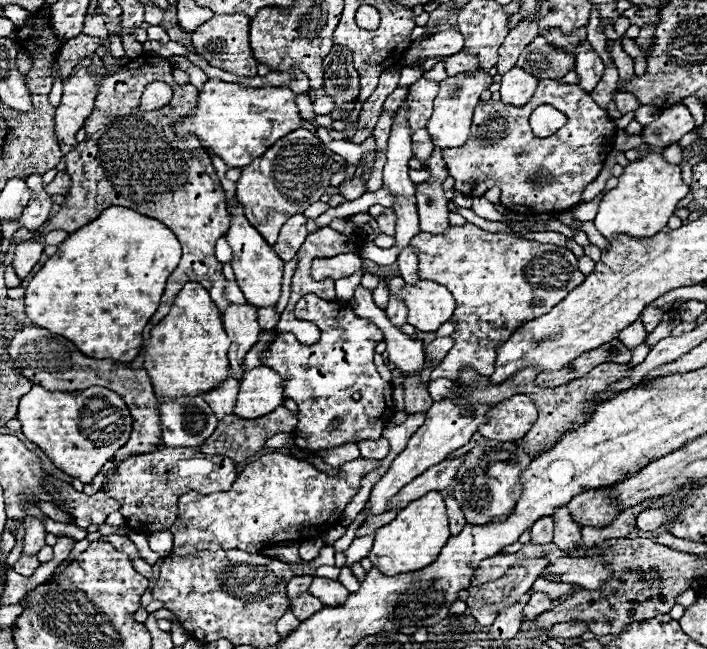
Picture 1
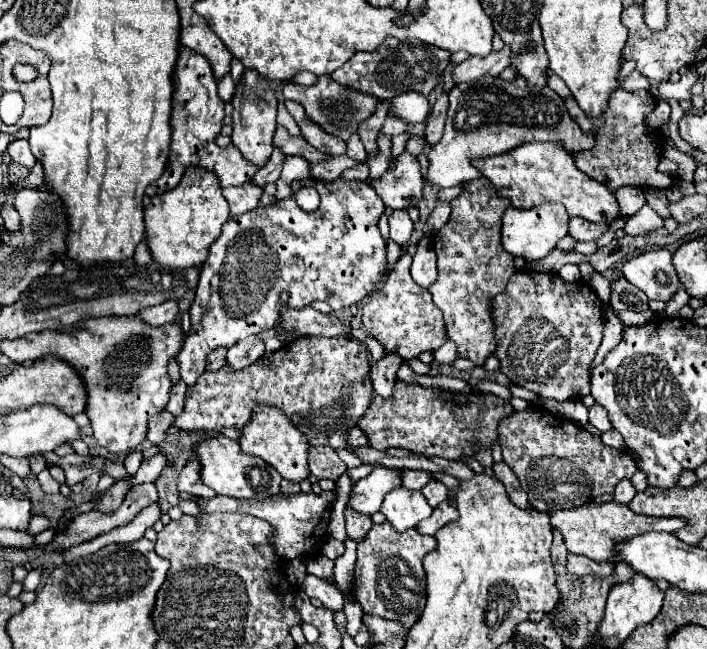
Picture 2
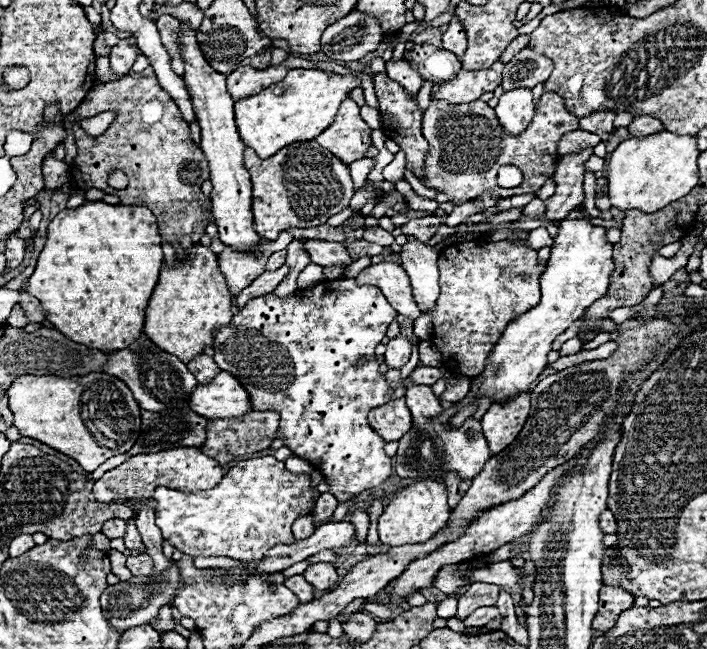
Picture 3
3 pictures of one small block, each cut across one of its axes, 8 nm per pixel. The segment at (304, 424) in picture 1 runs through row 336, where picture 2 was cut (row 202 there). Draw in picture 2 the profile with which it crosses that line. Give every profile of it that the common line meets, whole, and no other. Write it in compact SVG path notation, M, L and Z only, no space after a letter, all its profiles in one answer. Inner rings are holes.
M342 176L324 182L324 180L296 180L292 182L292 190L298 192L304 186L314 186L320 194L320 208L314 212L304 212L298 208L294 198L278 200L270 206L256 206L248 214L230 218L222 226L220 238L210 246L210 254L202 264L196 298L190 306L190 322L192 330L186 334L184 346L178 354L180 376L192 386L198 376L204 372L206 356L224 346L258 334L262 330L270 330L276 326L276 316L280 308L280 294L288 294L288 306L308 306L314 300L324 300L332 306L332 310L342 310L360 302L364 296L372 294L374 288L382 282L386 272L386 244L378 230L378 218L384 212L384 202L374 192L368 182L360 180L344 180Z

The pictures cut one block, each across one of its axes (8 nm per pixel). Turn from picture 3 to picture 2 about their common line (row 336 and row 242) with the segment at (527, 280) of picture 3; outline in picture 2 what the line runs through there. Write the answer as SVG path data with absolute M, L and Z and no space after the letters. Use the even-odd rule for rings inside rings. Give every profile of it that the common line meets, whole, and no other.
M476 178L452 202L450 220L432 238L438 258L438 280L428 292L444 314L448 338L456 344L458 356L478 362L478 366L496 348L496 338L490 332L492 318L488 318L488 302L504 290L508 278L516 272L514 258L500 246L500 218L506 208L506 198L496 198L496 190L488 186L488 180Z

